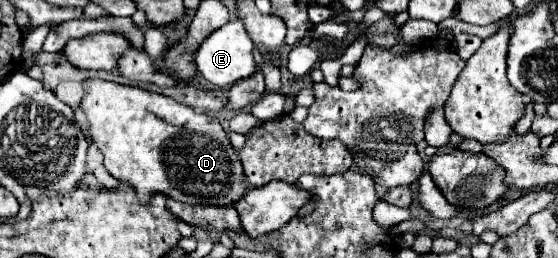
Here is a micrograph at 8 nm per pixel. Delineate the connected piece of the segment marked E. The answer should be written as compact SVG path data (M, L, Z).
M240 20L226 22L220 30L212 32L196 50L196 66L202 72L202 76L212 82L214 86L232 86L240 78L246 78L256 72L256 62L252 58L252 40L244 30L244 24Z

